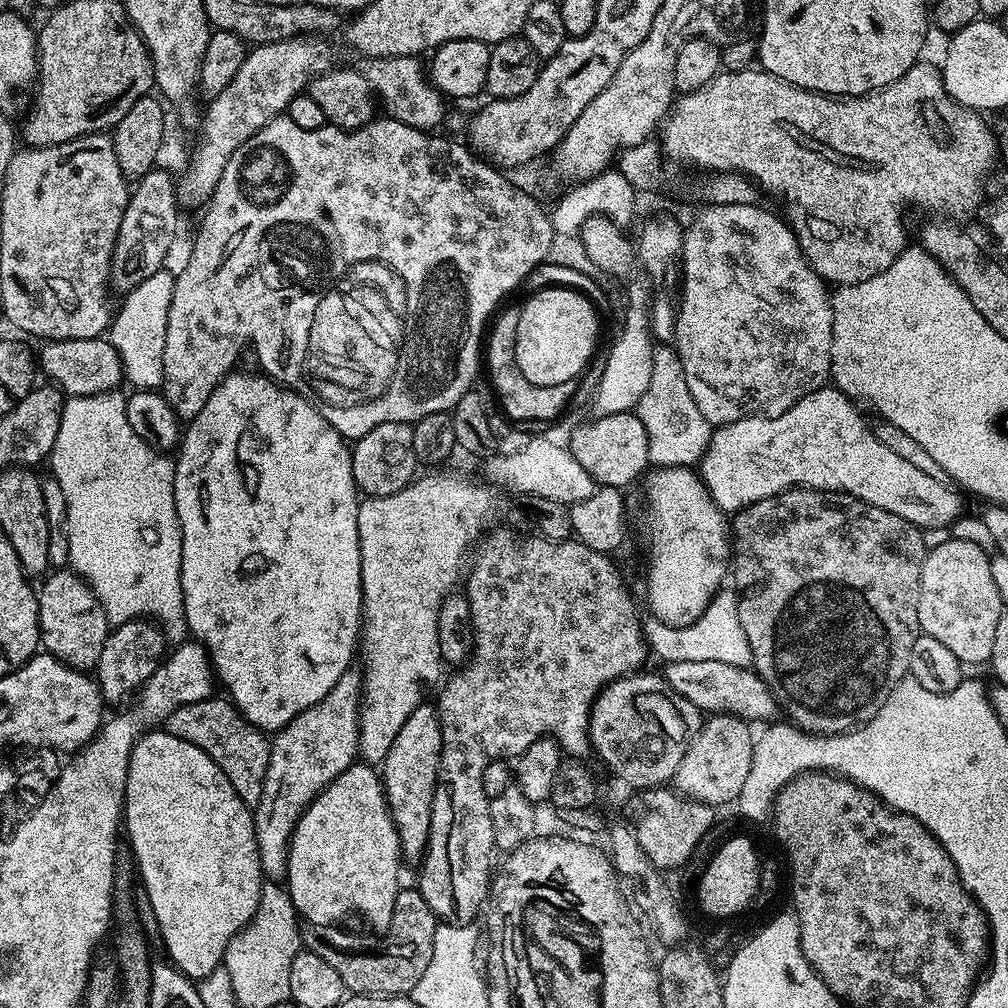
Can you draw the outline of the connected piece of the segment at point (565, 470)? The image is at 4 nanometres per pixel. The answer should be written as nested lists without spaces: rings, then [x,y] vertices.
[[[544,436],[528,440],[517,452],[508,452],[505,456],[492,454],[483,461],[484,468],[504,488],[520,492],[524,496],[551,498],[553,502],[562,502],[569,506],[590,498],[597,490],[596,480],[578,463],[578,458],[567,447],[555,444]]]

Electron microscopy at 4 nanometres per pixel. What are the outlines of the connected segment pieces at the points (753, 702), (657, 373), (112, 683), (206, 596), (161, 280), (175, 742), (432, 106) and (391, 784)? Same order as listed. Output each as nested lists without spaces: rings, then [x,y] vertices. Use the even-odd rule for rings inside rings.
[[[674,661],[665,663],[663,668],[662,675],[666,683],[682,694],[686,702],[694,702],[701,713],[738,716],[749,722],[772,722],[777,719],[776,696],[769,690],[768,683],[751,667],[720,661]]]
[[[666,344],[657,345],[652,352],[654,369],[650,385],[635,407],[635,412],[646,428],[649,461],[655,467],[691,467],[697,465],[708,451],[714,426],[709,422],[690,394],[685,368],[675,349]]]
[[[148,618],[118,624],[109,631],[106,646],[102,646],[102,658],[98,658],[94,669],[94,679],[100,686],[100,694],[109,705],[116,704],[119,700],[127,701],[140,691],[165,657],[164,643],[166,637],[161,625]]]
[[[233,370],[229,372],[224,377],[223,382],[216,387],[214,394],[210,394],[210,398],[206,398],[206,406],[202,406],[202,410],[198,410],[198,414],[193,420],[187,421],[186,427],[182,432],[182,439],[178,445],[180,457],[175,457],[174,460],[176,466],[176,473],[174,474],[174,506],[178,514],[180,537],[182,538],[182,570],[180,571],[180,577],[182,578],[182,594],[184,595],[184,623],[187,631],[199,643],[203,644],[205,650],[208,651],[208,659],[212,662],[215,679],[219,683],[221,680],[224,683],[225,690],[228,691],[225,692],[227,699],[235,704],[236,709],[244,715],[244,719],[248,723],[253,724],[255,728],[260,729],[265,734],[275,734],[281,728],[286,727],[298,714],[302,714],[310,706],[322,702],[322,698],[326,698],[326,694],[330,694],[330,690],[334,690],[334,682],[338,682],[338,678],[342,678],[342,674],[347,668],[353,667],[354,660],[352,660],[352,655],[355,652],[357,655],[358,641],[362,636],[362,609],[364,607],[362,574],[360,573],[360,539],[358,538],[358,510],[360,509],[360,500],[358,499],[356,479],[352,473],[352,453],[349,445],[336,432],[334,426],[323,419],[320,408],[307,395],[286,390],[284,385],[277,384],[276,381],[266,375],[257,374],[255,371],[253,371],[254,373],[240,371]]]
[[[168,270],[150,274],[146,282],[134,286],[123,297],[124,305],[113,315],[110,339],[122,358],[124,379],[136,390],[156,390],[163,385],[162,354],[166,350],[166,320],[170,318],[170,298],[174,294],[175,275]]]
[[[153,730],[136,741],[130,754],[128,777],[124,783],[122,828],[123,831],[128,831],[132,852],[136,855],[137,862],[140,863],[140,879],[138,880],[149,895],[151,905],[154,906],[154,915],[158,918],[167,959],[182,975],[187,976],[193,982],[203,980],[216,968],[221,967],[224,951],[230,940],[234,938],[234,934],[238,934],[254,918],[254,914],[258,910],[260,891],[264,889],[266,883],[266,877],[258,858],[253,809],[244,804],[242,798],[238,798],[238,794],[234,794],[234,786],[230,786],[230,778],[226,778],[226,774],[222,774],[222,770],[214,762],[214,758],[210,758],[210,754],[198,750],[198,746],[170,734],[167,730]]]
[[[377,56],[369,59],[366,66],[363,65],[362,71],[366,79],[372,86],[375,95],[382,101],[389,117],[398,122],[402,122],[411,128],[422,128],[425,130],[436,130],[440,124],[440,119],[444,116],[445,97],[437,88],[432,87],[426,79],[426,68],[420,65],[421,61],[414,56]]]
[[[428,702],[420,704],[414,710],[414,714],[406,718],[406,723],[403,724],[402,730],[398,730],[398,738],[394,738],[394,746],[390,746],[390,754],[386,754],[382,765],[388,813],[398,830],[400,850],[405,861],[419,861],[428,847],[430,814],[442,750],[440,714],[433,705],[431,708],[430,704]]]

